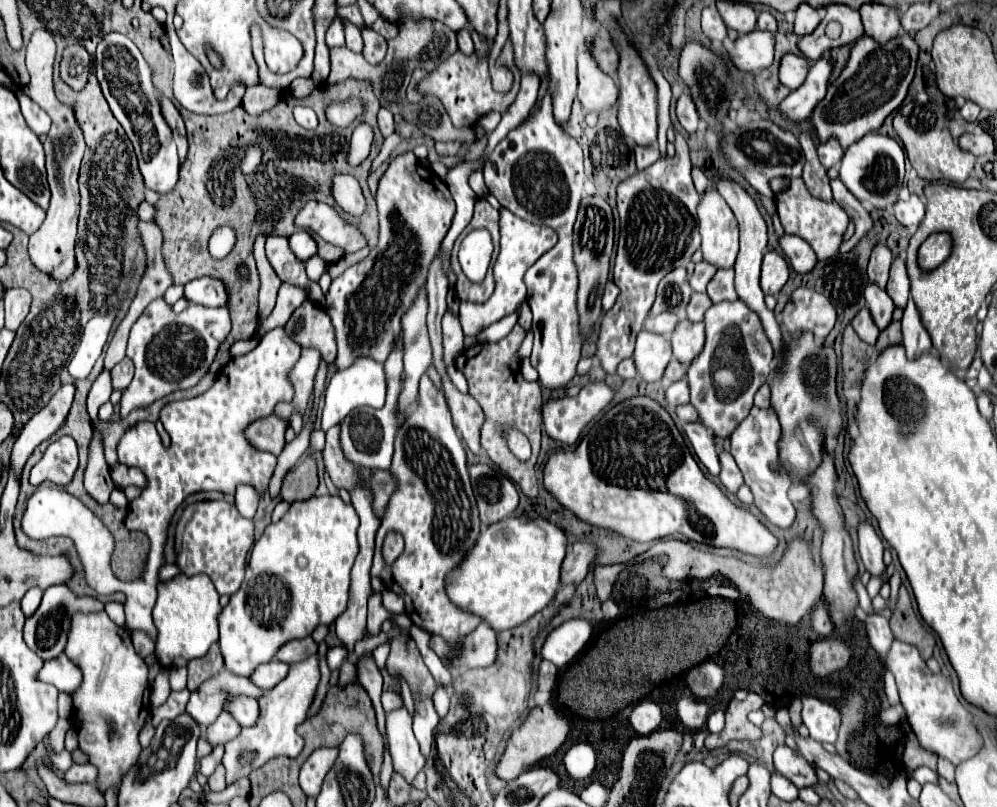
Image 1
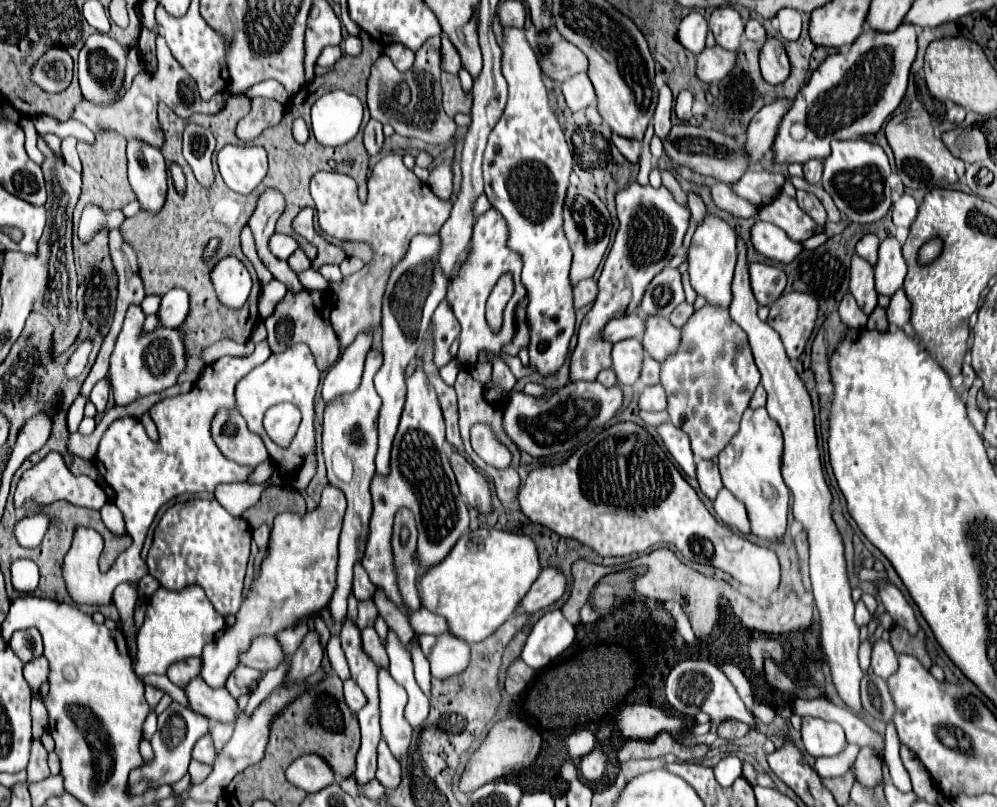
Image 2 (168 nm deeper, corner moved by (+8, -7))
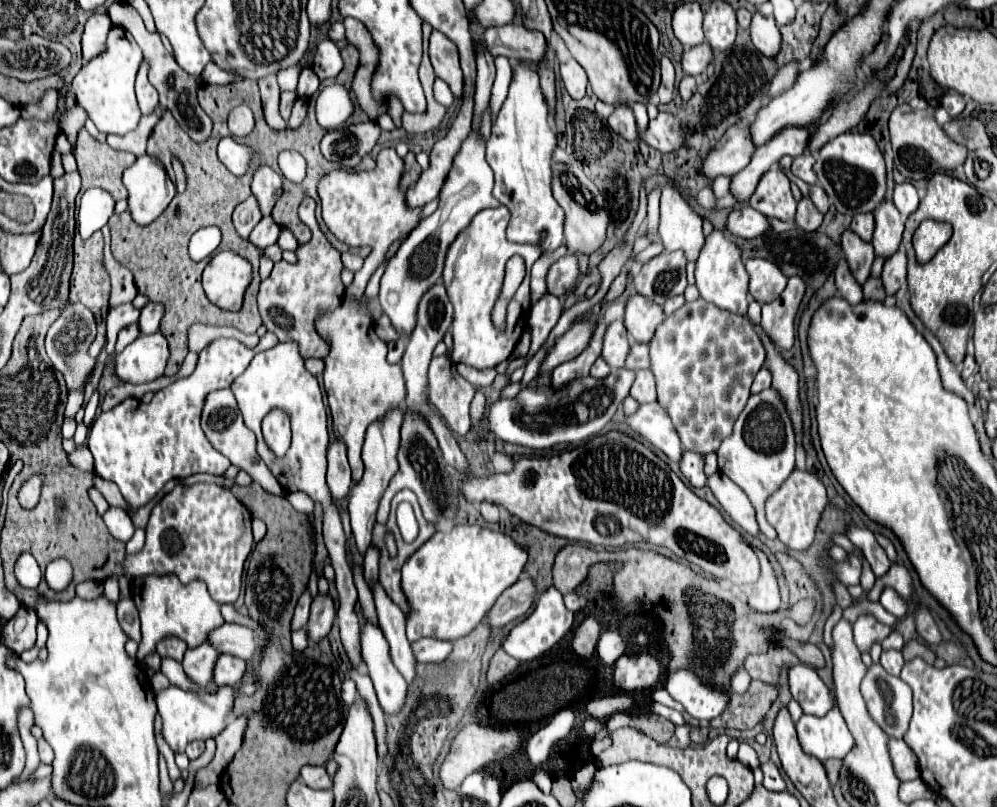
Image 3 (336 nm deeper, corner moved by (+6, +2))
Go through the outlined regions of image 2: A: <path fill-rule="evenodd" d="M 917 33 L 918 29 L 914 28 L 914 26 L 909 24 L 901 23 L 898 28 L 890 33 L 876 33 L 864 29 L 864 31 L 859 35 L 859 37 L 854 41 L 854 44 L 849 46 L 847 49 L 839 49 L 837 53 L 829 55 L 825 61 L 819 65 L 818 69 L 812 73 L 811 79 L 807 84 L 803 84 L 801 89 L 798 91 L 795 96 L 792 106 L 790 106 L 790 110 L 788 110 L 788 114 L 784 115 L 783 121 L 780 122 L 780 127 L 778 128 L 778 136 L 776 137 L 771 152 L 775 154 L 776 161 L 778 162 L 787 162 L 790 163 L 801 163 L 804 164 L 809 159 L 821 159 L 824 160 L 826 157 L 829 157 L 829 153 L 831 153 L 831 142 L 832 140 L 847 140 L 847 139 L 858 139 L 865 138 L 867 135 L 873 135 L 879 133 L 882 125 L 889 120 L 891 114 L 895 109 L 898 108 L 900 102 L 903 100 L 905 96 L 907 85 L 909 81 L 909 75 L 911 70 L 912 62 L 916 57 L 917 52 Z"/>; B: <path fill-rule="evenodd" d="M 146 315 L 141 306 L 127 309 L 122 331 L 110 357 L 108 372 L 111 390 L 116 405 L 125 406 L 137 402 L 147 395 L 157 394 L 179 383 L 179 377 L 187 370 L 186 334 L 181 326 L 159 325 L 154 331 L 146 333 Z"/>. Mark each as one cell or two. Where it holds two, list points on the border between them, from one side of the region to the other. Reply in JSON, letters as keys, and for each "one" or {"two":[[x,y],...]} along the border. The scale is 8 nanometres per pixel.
{"A":"one","B":"one"}

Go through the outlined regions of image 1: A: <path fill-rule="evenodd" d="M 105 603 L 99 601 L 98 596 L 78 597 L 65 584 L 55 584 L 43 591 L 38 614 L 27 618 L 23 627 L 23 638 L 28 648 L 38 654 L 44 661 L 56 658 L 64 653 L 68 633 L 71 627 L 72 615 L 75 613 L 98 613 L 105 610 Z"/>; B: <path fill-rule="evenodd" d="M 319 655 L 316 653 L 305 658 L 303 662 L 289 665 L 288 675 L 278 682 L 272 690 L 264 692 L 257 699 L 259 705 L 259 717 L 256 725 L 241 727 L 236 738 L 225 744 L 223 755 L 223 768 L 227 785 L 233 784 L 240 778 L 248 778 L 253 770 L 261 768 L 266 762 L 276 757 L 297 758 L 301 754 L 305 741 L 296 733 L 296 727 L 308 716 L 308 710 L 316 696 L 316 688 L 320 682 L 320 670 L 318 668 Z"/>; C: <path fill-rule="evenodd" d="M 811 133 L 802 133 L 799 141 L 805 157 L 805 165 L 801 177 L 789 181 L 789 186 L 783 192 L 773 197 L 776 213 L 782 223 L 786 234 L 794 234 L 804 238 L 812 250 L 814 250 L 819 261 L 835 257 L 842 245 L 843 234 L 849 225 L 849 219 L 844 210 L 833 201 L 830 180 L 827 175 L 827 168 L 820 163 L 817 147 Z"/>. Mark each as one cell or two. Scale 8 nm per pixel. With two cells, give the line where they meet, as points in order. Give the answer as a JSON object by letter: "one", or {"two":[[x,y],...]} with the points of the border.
{"A":"one","B":"one","C":{"two":[[801,176],[805,187],[812,195],[823,201],[832,201]]}}

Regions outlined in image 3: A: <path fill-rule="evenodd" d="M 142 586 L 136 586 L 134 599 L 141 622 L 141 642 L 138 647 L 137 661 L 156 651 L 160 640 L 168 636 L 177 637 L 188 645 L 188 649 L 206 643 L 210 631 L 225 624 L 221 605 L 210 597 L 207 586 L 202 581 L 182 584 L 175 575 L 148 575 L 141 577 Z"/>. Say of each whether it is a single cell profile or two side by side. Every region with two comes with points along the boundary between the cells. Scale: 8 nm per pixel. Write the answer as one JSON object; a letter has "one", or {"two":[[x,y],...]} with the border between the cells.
{"A":"one"}

